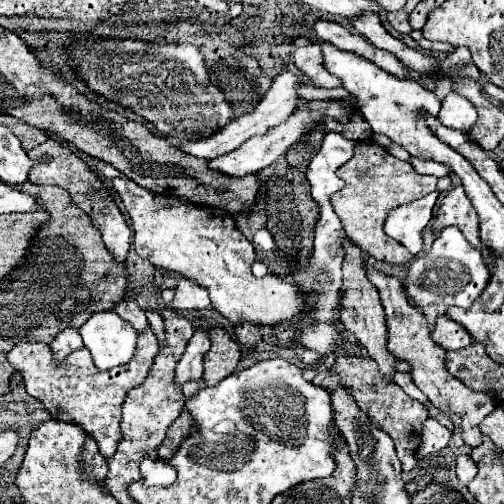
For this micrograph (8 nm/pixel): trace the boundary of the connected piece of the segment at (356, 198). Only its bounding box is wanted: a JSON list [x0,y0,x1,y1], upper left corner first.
[331,138,437,264]

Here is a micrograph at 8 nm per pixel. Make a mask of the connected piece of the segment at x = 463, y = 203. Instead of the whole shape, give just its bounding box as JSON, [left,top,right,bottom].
[431,186,481,250]

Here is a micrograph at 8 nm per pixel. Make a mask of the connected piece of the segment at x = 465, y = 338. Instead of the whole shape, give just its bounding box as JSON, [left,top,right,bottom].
[431,316,473,350]

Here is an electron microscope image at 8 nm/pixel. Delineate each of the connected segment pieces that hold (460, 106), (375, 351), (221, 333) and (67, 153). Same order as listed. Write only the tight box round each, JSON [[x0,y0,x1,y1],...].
[[439,92,477,132],[341,240,399,382],[203,328,241,386],[29,138,131,264]]

